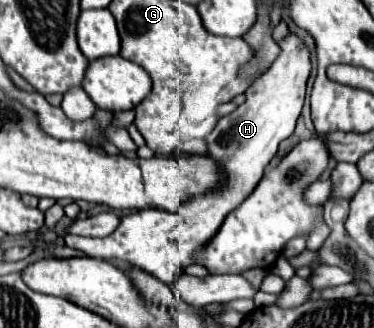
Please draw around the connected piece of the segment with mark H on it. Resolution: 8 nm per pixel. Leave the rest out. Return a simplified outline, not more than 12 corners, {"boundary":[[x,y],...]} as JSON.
{"boundary":[[292,32],[208,154],[222,190],[138,210],[70,248],[172,284],[246,200],[296,126],[312,72]]}

